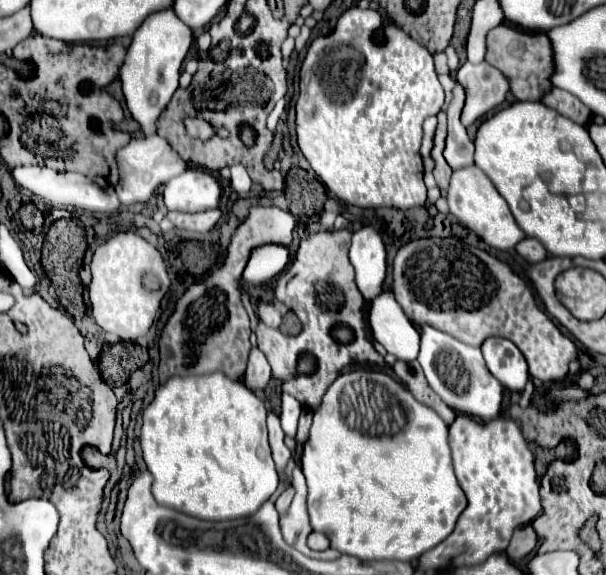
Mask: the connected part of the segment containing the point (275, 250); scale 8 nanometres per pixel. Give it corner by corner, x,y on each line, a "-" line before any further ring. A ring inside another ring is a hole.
264,245
260,249
254,249
244,269
244,281
254,285
266,283
284,271
284,267
288,265
288,259
290,259
290,253
284,247

